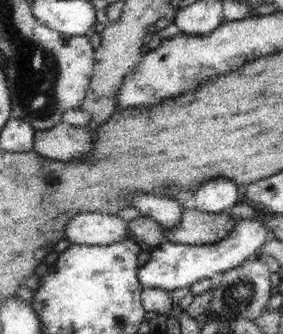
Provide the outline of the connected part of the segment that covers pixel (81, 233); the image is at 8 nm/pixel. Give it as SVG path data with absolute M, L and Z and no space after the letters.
M86 212L74 216L66 226L66 236L71 244L106 245L129 238L128 221L119 215Z

